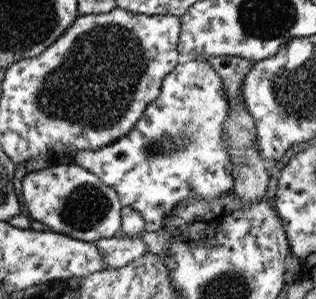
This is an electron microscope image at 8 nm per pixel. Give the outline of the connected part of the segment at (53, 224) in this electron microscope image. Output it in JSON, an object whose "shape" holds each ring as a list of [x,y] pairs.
{"shape":[[[56,163],[28,172],[22,180],[22,191],[28,213],[51,232],[94,243],[121,234],[122,205],[118,194],[95,173],[90,173],[78,164]]]}

